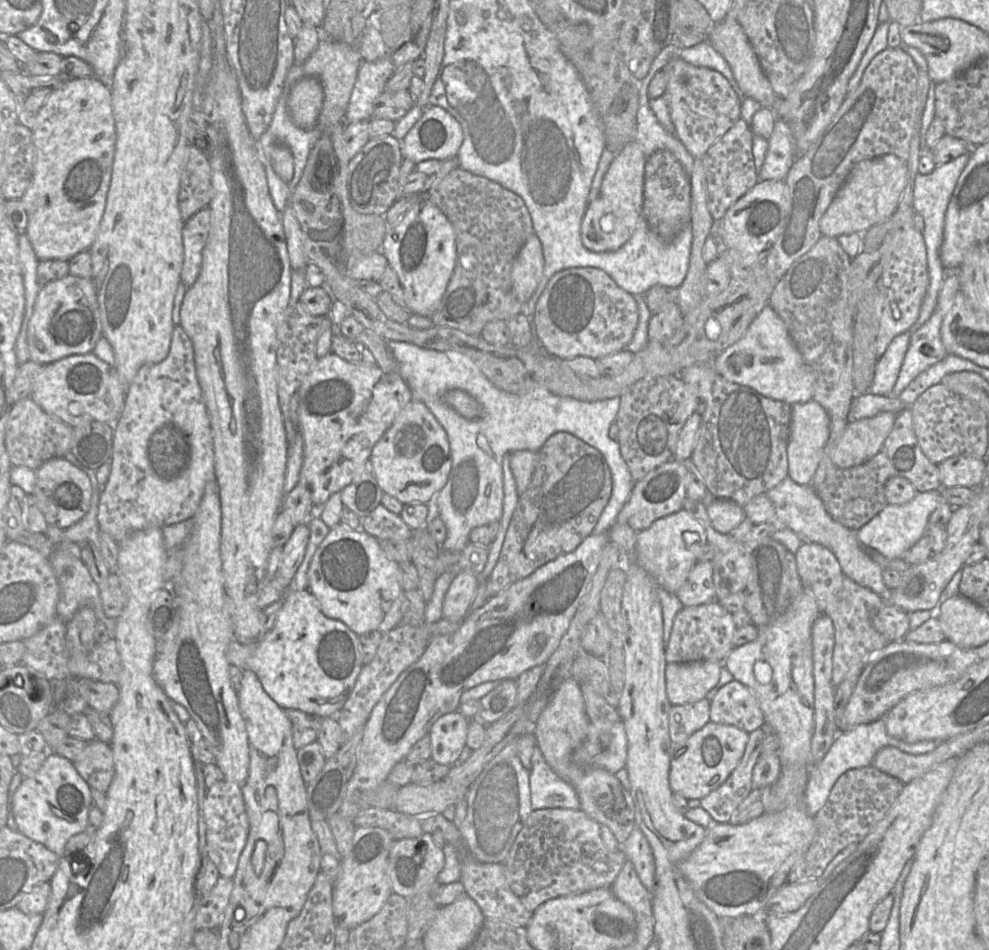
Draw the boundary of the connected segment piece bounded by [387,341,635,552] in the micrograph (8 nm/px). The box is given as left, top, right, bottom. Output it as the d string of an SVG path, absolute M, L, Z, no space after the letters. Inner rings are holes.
M387 341L387 346L397 362L398 373L413 394L413 399L428 407L448 436L452 455L451 470L446 484L434 499L437 516L442 519L447 529L441 549L461 551L469 542L473 528L493 521L500 522L503 514L504 455L519 450L517 445L532 438L541 438L552 429L569 432L598 449L605 458L612 475L612 494L593 533L610 531L635 483L620 453L617 440L609 436L610 427L619 410L620 396L588 402L558 396L544 388L512 394L493 385L476 364L461 353L425 349L401 341ZM455 389L467 392L478 401L482 409L479 418L464 418L443 400L448 391Z

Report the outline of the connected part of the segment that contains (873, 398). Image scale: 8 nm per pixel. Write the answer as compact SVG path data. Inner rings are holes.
M869 392L857 394L848 413L848 423L862 418L873 417L882 412L893 412L897 415L906 408L906 405L898 397L891 394L887 396Z

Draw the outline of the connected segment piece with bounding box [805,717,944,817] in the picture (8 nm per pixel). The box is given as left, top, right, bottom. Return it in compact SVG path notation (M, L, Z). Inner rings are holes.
M885 717L840 732L823 759L809 771L809 779L805 789L805 810L807 814L815 817L826 804L838 778L848 770L870 766L874 756L881 748L892 746L908 754L921 755L932 751L942 742L944 741L923 740L916 743L907 743L894 738L886 731Z

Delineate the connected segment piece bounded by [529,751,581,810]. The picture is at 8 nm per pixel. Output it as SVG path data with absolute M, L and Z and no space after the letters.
M535 751L529 771L531 805L533 810L563 808L579 810L581 807L576 790L563 781Z

